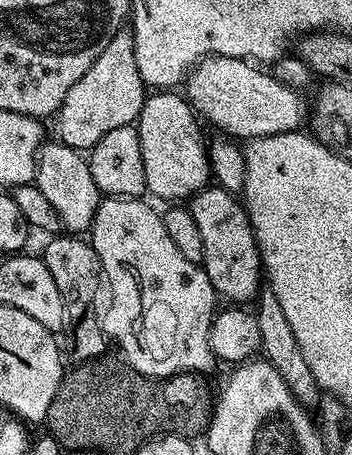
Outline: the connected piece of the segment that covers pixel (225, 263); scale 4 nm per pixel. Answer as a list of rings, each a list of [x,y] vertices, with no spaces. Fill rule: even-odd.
[[[208,185],[191,196],[189,210],[203,242],[203,271],[209,277],[216,296],[232,299],[232,304],[247,305],[261,290],[261,260],[247,209],[232,192]]]

